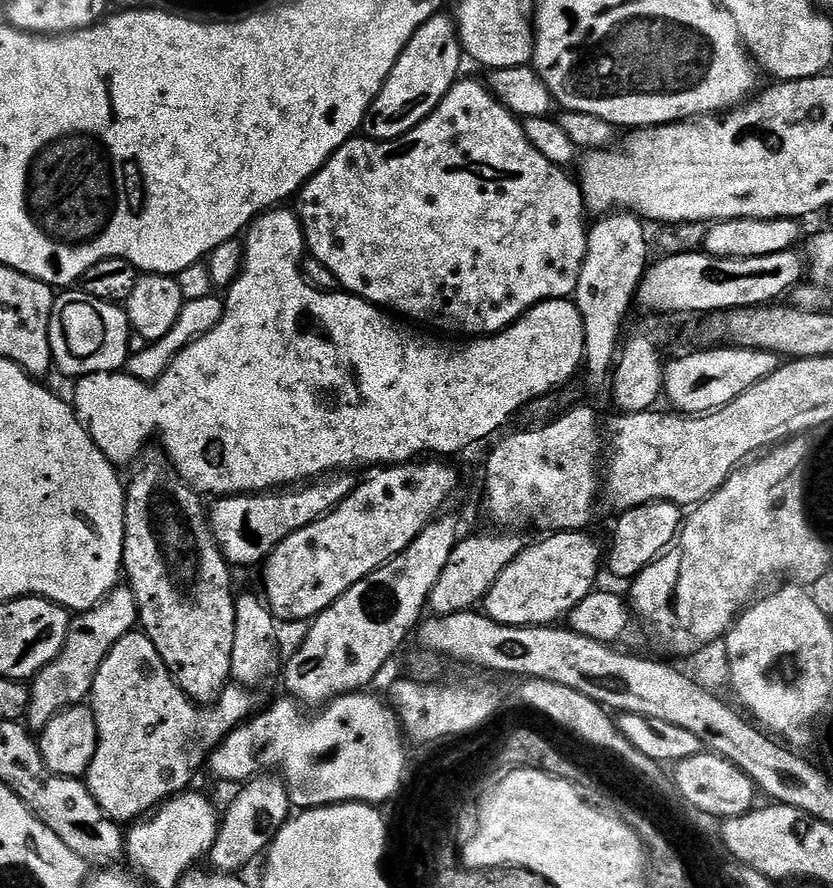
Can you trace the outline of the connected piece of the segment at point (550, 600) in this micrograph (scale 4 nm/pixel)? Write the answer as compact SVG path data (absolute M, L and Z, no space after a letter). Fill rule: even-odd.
M556 530L537 544L529 543L500 577L482 601L483 611L494 622L527 628L552 626L567 617L582 598L594 590L592 563L596 560L596 544L584 530Z

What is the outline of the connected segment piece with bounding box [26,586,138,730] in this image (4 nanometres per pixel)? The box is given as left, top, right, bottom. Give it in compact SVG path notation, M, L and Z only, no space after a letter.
M117 586L88 612L73 615L70 620L68 637L56 659L46 665L30 681L30 702L26 724L29 729L43 730L55 716L67 708L83 705L89 699L94 678L110 650L138 624L136 599L132 589Z

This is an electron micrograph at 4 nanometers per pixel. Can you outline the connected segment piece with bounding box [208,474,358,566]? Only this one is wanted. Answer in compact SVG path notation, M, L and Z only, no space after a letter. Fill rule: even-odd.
M332 474L319 482L308 482L291 490L273 490L263 494L226 496L215 501L208 512L208 523L216 545L229 565L259 565L279 544L298 530L316 524L327 512L333 512L354 491L358 483L352 474Z

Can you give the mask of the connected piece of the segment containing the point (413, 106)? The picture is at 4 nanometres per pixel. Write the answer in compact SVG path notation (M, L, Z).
M437 14L413 34L408 47L394 62L386 82L372 99L364 116L362 132L373 140L393 140L418 126L440 105L442 98L457 83L462 49L451 15Z

